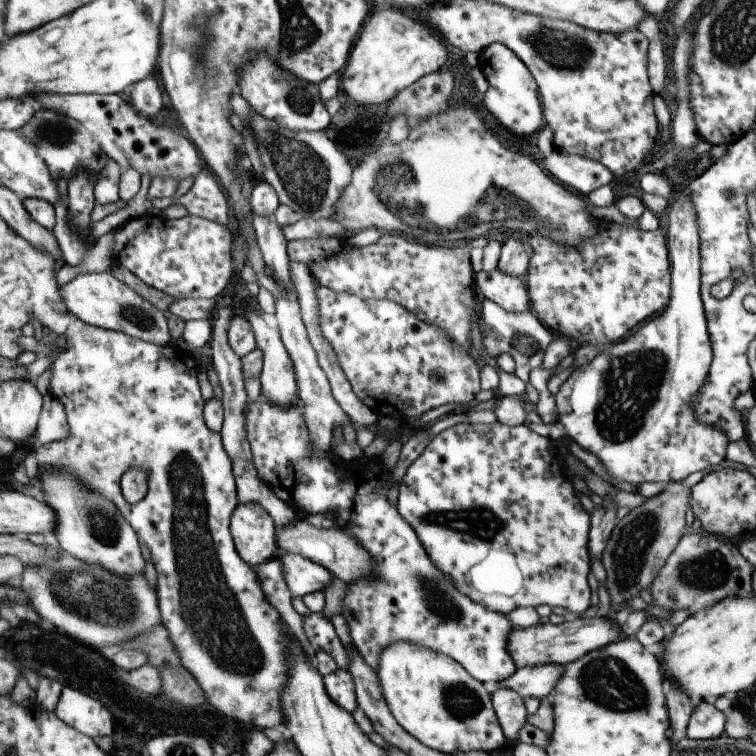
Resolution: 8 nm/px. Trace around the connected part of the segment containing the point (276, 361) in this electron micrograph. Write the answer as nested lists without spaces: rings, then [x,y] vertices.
[[[247,310],[245,317],[250,319],[258,341],[259,350],[263,350],[264,364],[261,367],[261,392],[265,398],[271,400],[271,404],[279,406],[295,406],[298,404],[298,384],[295,382],[296,370],[281,336],[281,331],[273,321],[264,314],[255,314],[253,310]]]

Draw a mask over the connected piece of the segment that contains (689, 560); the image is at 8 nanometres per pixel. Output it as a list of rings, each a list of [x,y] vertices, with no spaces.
[[[686,532],[665,559],[649,585],[651,604],[663,610],[686,609],[690,614],[711,608],[723,598],[753,598],[751,574],[754,568],[736,547],[736,542],[715,535]]]

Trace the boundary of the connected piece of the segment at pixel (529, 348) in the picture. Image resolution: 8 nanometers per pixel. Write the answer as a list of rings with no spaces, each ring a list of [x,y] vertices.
[[[486,298],[482,304],[481,315],[483,316],[483,324],[485,324],[485,332],[481,333],[485,354],[489,354],[494,359],[499,358],[503,352],[511,354],[516,360],[515,374],[525,383],[529,382],[531,370],[543,366],[547,348],[555,342],[556,333],[533,312],[527,311],[523,314],[515,314]]]

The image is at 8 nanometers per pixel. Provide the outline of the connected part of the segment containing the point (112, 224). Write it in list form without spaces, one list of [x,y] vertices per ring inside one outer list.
[[[147,174],[140,175],[140,188],[138,192],[127,202],[131,202],[131,206],[127,208],[127,210],[121,210],[121,212],[117,212],[117,214],[111,214],[111,216],[107,216],[107,218],[103,218],[103,220],[99,220],[90,228],[91,235],[98,239],[103,236],[105,233],[108,233],[111,229],[116,229],[120,225],[122,225],[127,219],[134,218],[135,214],[139,214],[139,204],[141,204],[141,198],[145,196],[145,199],[148,195],[148,188],[151,184],[151,180]]]

